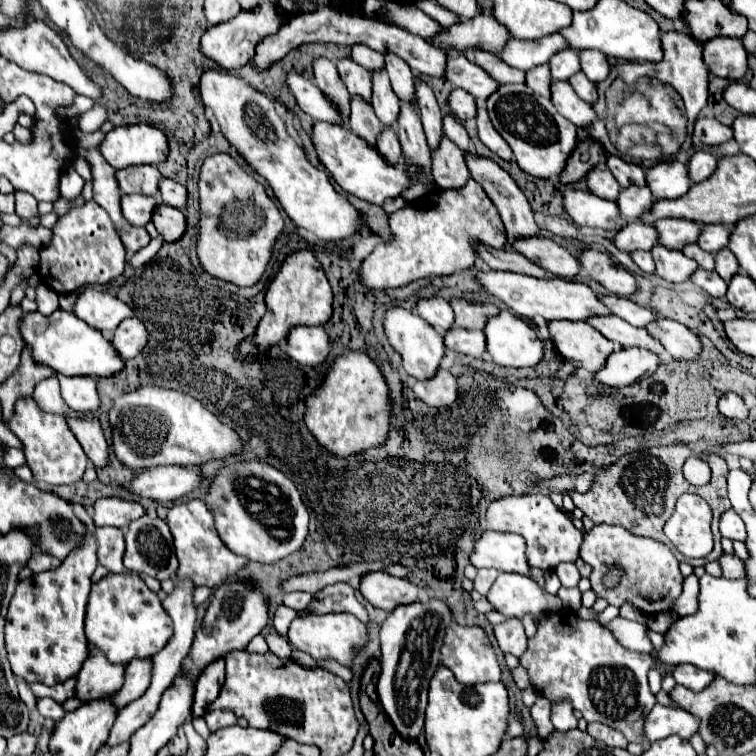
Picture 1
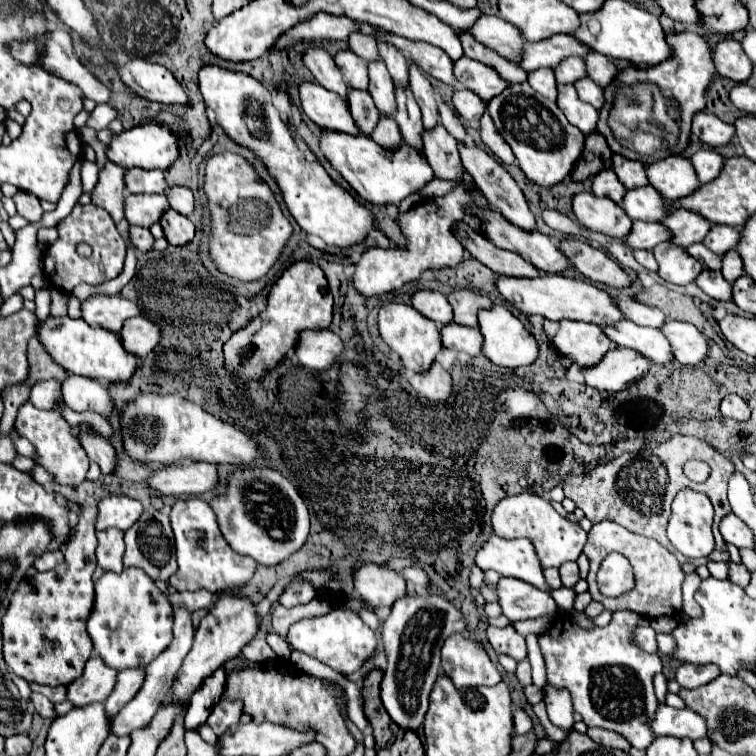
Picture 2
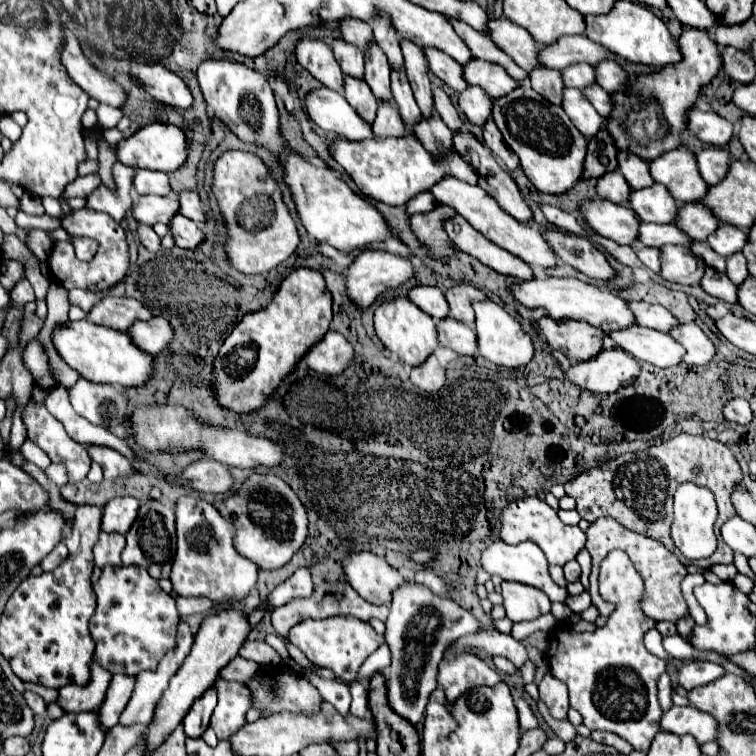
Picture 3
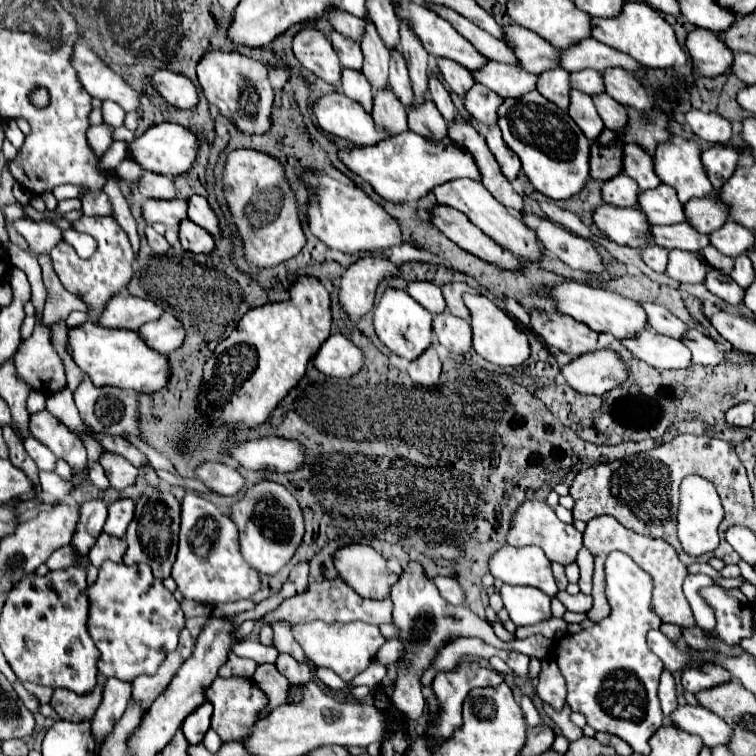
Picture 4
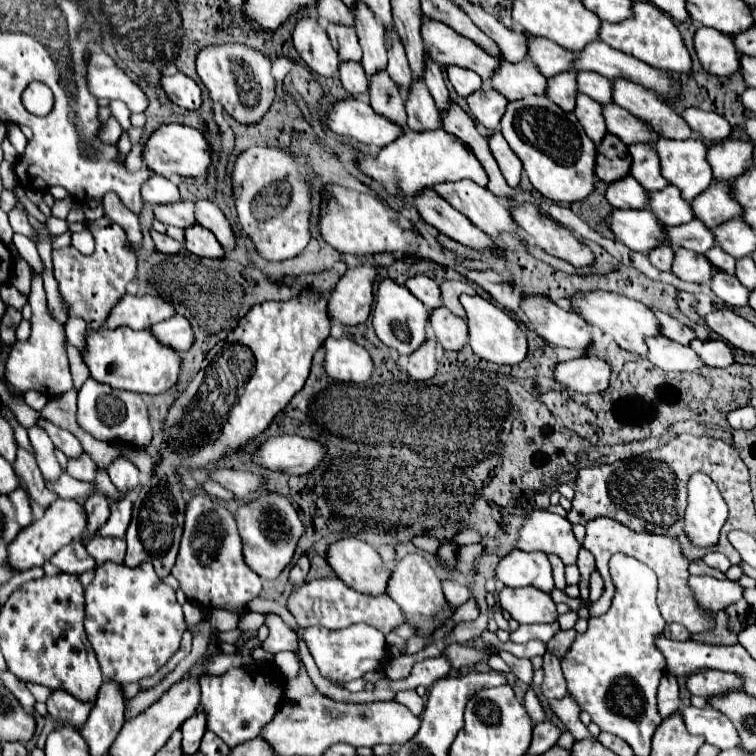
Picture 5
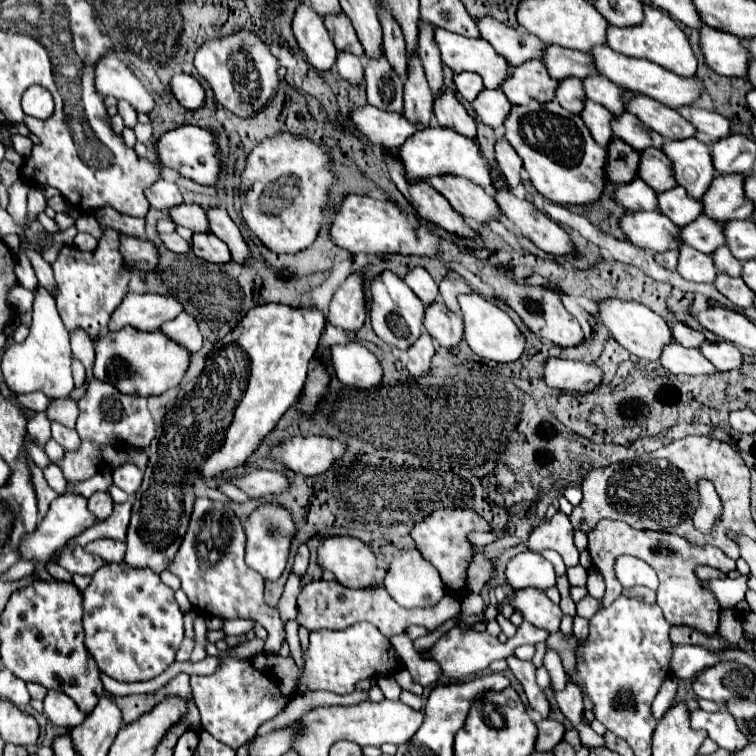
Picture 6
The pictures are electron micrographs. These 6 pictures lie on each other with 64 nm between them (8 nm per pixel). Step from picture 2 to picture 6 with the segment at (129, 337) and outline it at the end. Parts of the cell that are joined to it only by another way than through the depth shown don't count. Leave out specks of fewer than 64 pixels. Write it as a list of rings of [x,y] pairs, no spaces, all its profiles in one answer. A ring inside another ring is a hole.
[[[182,312],[180,316],[176,316],[168,324],[164,324],[164,328],[160,328],[160,330],[166,332],[166,336],[176,340],[178,344],[184,344],[190,352],[200,352],[202,350],[202,344],[204,344],[202,332],[198,328],[196,318],[190,316],[188,312]]]

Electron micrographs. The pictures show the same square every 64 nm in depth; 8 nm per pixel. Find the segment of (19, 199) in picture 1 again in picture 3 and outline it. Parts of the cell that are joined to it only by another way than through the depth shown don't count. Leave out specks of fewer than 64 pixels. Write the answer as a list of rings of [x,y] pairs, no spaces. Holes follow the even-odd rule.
[[[24,192],[24,196],[20,198],[20,210],[28,212],[28,214],[44,214],[44,206],[42,206],[40,196]]]

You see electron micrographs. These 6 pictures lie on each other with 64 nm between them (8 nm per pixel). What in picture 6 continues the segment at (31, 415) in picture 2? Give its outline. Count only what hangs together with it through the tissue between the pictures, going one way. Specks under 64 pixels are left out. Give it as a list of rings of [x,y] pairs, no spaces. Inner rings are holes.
[[[52,422],[52,438],[64,448],[64,450],[72,450],[80,446],[80,436],[76,430],[66,428],[60,422]]]

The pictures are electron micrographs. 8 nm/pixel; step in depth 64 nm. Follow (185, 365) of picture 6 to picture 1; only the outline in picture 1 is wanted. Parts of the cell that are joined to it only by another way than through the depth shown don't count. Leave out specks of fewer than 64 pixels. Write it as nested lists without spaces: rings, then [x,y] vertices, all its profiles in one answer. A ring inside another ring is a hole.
[[[56,310],[50,316],[42,316],[40,312],[26,314],[22,320],[22,338],[32,346],[34,360],[38,364],[46,364],[66,376],[94,374],[98,378],[110,378],[126,368],[126,360],[100,330],[90,328],[88,324],[84,324],[84,320],[64,310]]]

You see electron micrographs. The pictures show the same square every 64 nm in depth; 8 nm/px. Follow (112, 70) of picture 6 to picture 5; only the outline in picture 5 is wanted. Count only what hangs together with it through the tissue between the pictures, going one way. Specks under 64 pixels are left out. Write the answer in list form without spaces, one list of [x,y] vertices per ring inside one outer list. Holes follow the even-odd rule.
[[[94,48],[90,54],[88,88],[96,98],[126,102],[132,112],[144,112],[148,108],[142,88],[102,48]]]

